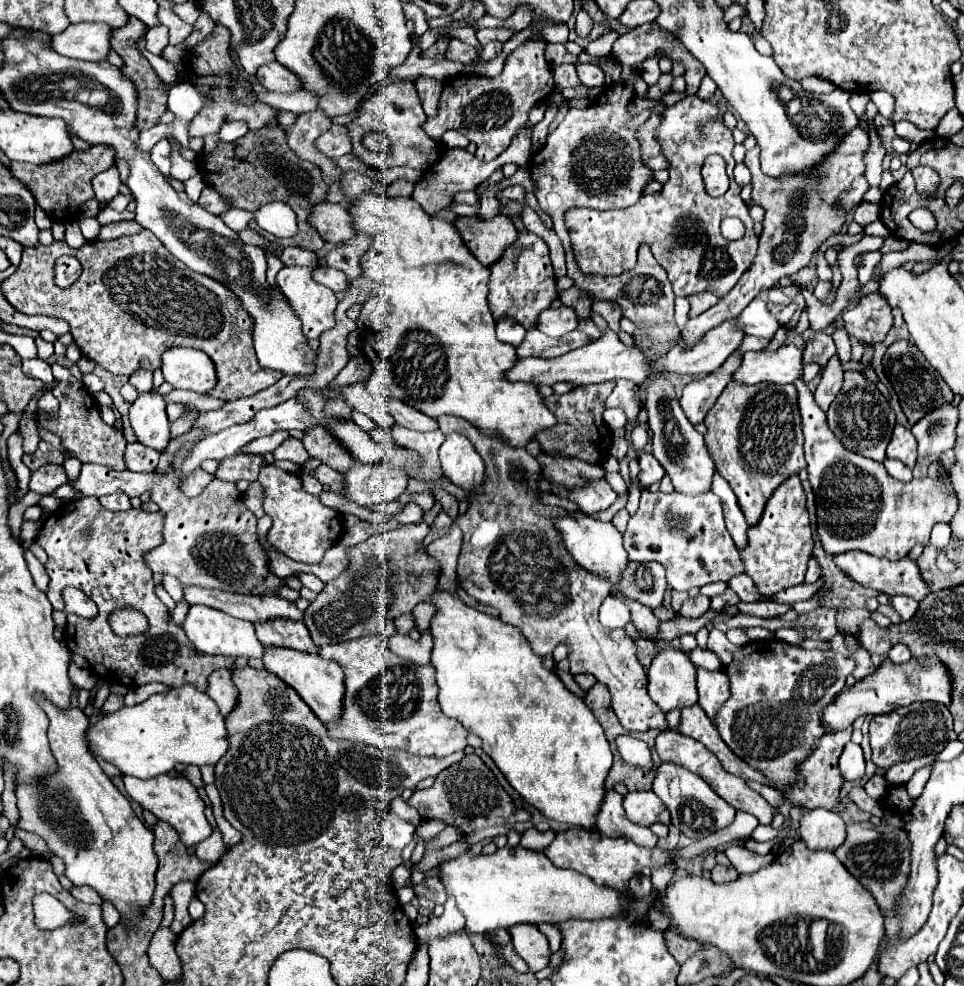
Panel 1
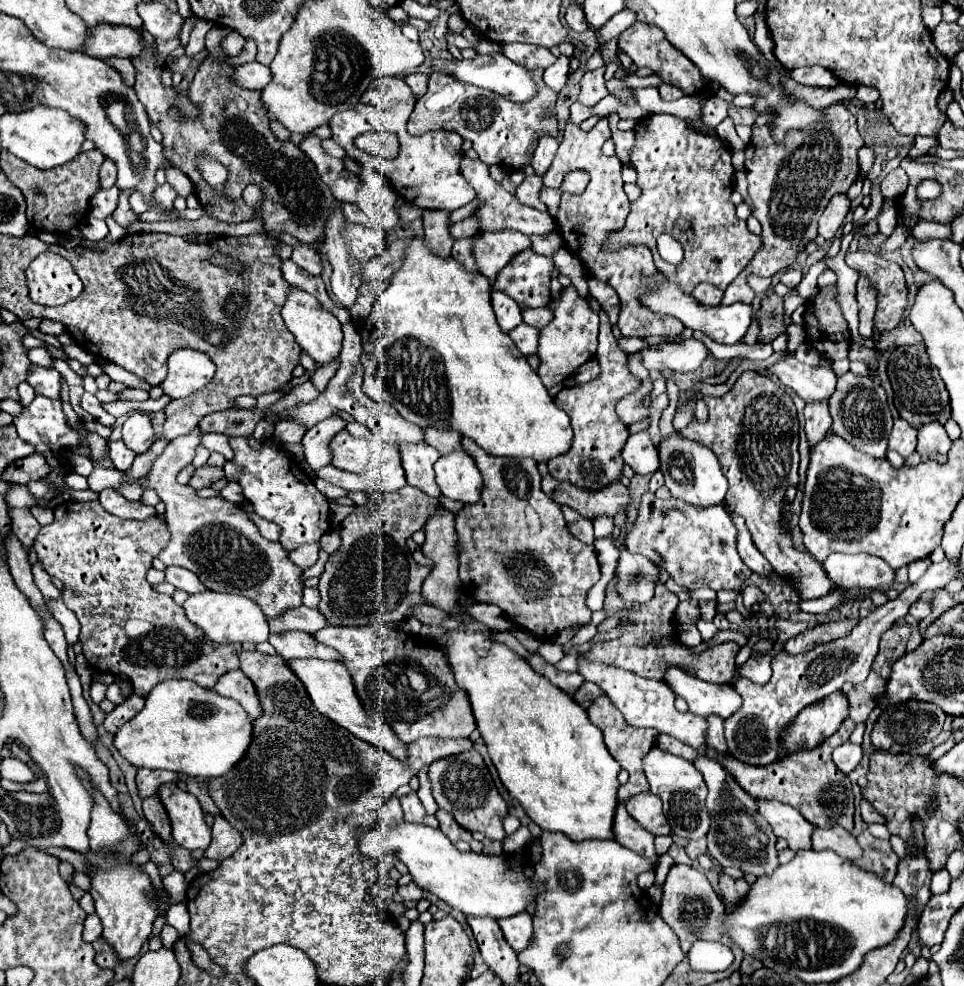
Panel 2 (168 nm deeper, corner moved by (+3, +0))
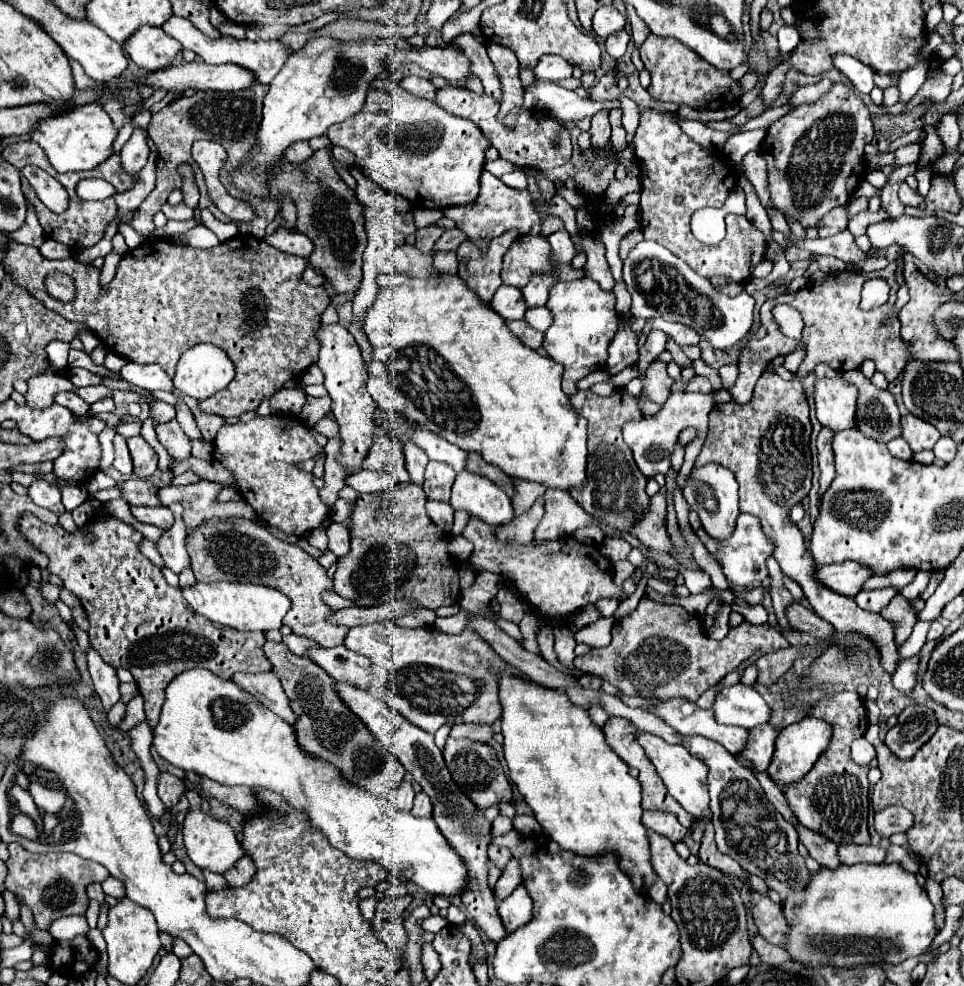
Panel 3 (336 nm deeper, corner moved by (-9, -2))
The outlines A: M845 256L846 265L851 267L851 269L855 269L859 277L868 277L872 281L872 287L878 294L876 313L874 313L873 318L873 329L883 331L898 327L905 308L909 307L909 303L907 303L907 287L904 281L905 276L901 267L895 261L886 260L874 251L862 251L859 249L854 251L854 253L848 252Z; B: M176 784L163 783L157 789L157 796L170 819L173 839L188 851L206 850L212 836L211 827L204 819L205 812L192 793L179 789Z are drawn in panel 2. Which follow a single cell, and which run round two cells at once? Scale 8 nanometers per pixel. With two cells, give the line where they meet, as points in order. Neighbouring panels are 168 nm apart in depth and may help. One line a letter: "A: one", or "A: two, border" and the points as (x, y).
A: one
B: one

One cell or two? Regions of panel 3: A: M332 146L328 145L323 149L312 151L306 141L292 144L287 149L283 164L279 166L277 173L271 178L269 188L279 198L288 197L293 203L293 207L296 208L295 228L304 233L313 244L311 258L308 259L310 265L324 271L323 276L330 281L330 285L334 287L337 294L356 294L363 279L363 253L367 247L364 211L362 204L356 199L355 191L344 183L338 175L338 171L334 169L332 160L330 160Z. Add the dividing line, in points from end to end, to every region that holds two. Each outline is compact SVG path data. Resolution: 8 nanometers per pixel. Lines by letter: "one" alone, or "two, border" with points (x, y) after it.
A: two, border (313, 151), (298, 168), (284, 159)

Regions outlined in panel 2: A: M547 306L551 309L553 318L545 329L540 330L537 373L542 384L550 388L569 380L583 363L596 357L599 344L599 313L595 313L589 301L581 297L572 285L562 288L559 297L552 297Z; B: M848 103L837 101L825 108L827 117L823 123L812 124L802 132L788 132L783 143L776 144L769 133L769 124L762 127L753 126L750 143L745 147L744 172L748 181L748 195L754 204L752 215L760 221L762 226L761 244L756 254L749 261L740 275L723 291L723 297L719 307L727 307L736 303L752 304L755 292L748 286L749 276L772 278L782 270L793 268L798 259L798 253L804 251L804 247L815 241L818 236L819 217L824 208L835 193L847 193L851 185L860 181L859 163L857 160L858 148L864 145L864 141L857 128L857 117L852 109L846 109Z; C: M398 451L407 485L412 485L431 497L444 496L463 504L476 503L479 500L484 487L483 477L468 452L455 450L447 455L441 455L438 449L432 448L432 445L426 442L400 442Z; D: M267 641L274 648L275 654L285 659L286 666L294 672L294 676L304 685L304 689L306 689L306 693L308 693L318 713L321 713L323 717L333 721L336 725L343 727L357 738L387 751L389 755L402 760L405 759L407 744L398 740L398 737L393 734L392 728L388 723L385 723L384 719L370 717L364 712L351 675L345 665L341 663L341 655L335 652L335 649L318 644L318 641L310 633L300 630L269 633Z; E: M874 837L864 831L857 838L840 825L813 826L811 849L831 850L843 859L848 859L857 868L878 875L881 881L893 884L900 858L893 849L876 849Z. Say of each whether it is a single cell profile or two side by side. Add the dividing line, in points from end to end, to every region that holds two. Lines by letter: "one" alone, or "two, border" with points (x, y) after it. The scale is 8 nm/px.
A: one
B: one
C: two, border (441, 455), (435, 461), (432, 468), (436, 484), (442, 495)
D: two, border (285, 660), (314, 657), (340, 662)
E: two, border (857, 838), (856, 842), (860, 846), (861, 853), (859, 857), (852, 861)

